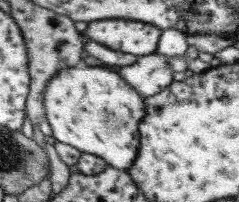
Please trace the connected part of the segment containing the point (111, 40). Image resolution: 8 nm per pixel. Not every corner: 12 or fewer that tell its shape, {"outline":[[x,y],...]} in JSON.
{"outline":[[132,20],[88,22],[94,42],[144,57],[161,30]]}

